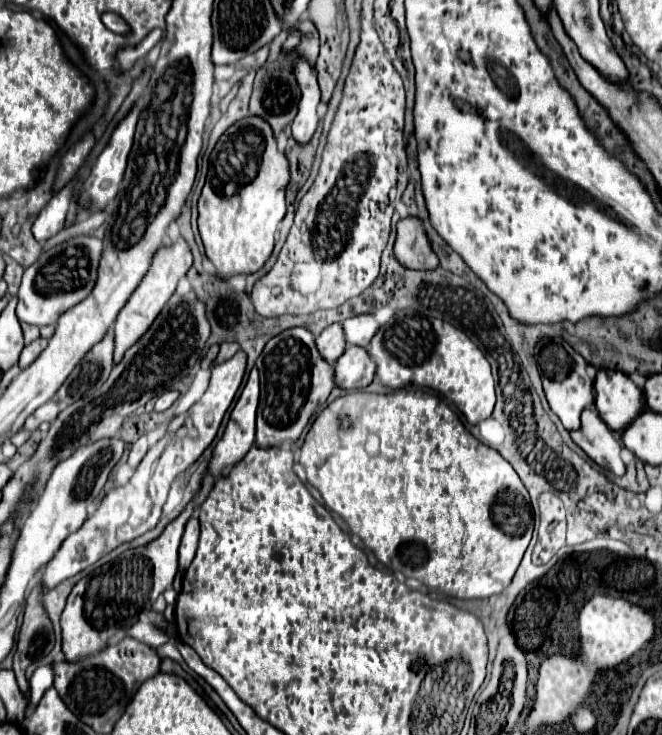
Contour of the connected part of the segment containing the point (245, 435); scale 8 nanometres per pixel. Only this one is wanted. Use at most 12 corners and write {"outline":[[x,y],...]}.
{"outline":[[254,369],[214,449],[220,477],[252,447],[260,387]]}

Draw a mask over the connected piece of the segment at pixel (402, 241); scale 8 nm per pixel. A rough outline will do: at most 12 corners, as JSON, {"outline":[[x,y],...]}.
{"outline":[[422,219],[398,221],[394,253],[408,269],[436,269]]}

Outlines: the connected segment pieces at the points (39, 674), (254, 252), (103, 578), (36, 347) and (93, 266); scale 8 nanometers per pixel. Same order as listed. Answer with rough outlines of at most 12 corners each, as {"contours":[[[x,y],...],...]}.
{"contours":[[[38,667],[30,677],[30,709],[52,685],[52,667]],[[246,115],[198,199],[220,275],[256,273],[284,219],[290,163]],[[192,505],[156,541],[74,585],[66,663],[146,621],[178,571]],[[38,337],[20,355],[20,367],[28,367],[48,345]],[[78,235],[26,267],[16,315],[54,325],[98,279],[102,241]]]}

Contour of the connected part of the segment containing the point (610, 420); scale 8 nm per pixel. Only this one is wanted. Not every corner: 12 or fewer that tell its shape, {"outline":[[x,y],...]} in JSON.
{"outline":[[596,369],[594,405],[620,433],[644,411],[622,371]]}

